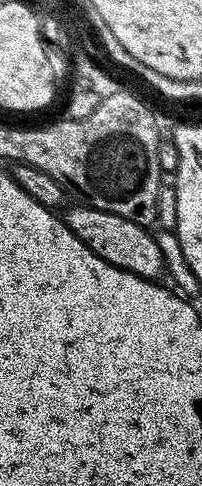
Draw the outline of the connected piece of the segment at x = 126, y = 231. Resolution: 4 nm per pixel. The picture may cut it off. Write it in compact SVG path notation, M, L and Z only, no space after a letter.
M88 204L80 205L70 205L64 211L63 220L67 228L71 228L71 232L75 232L75 236L79 236L79 240L83 240L83 244L87 244L91 252L95 252L95 256L140 278L160 279L160 274L165 270L165 254L161 251L160 244L153 239L152 229L135 224L123 216L115 216L115 212L103 212Z

